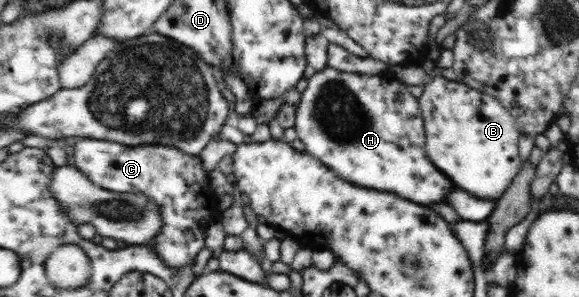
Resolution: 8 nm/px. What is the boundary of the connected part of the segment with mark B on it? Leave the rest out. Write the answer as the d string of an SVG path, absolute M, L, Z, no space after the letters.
M436 74L417 99L429 160L457 189L481 199L497 201L507 191L522 166L520 128L516 119L492 95Z

